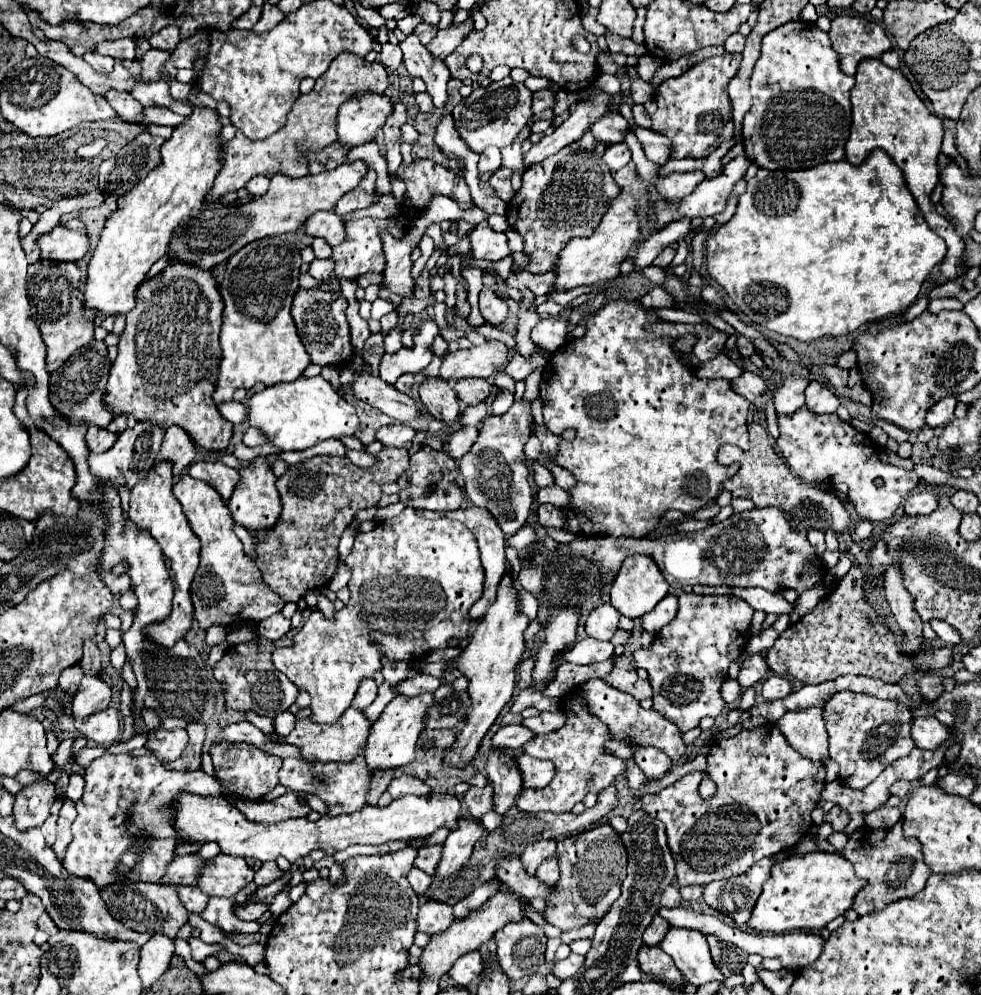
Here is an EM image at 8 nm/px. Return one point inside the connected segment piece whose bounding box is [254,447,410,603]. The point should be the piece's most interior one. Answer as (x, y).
(320, 496)

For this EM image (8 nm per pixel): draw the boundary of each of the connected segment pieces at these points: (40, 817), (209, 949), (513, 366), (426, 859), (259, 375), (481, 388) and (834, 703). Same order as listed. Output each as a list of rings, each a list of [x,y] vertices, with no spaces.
[[[38,779],[26,785],[16,795],[16,803],[14,803],[14,819],[20,831],[26,831],[28,827],[40,827],[50,815],[50,807],[54,799],[56,799],[56,789],[50,781]]]
[[[190,937],[188,943],[191,948],[192,958],[199,963],[210,955],[216,956],[222,950],[221,945],[204,943],[198,937]]]
[[[536,347],[530,357],[524,357],[524,355],[520,355],[520,353],[514,353],[512,361],[504,367],[502,373],[510,375],[514,381],[524,381],[534,369],[544,367],[546,361],[548,361],[548,359],[542,355],[542,349]]]
[[[432,845],[432,847],[418,849],[418,857],[414,861],[414,867],[426,871],[428,875],[434,875],[436,863],[440,861],[440,851],[442,851],[442,845]]]
[[[276,235],[276,237],[252,241],[228,259],[226,273],[220,283],[220,293],[224,297],[226,309],[224,309],[222,331],[220,331],[222,363],[220,363],[218,381],[212,393],[214,403],[224,403],[226,397],[233,397],[236,389],[251,389],[256,383],[276,385],[280,381],[296,381],[310,365],[310,355],[306,353],[290,315],[292,297],[298,291],[300,265],[302,265],[300,247],[292,241],[292,235]]]
[[[460,379],[456,381],[454,391],[466,405],[478,405],[492,393],[492,385],[486,379]]]
[[[844,691],[828,701],[828,705],[824,707],[824,719],[826,731],[830,735],[830,757],[840,765],[840,777],[852,789],[864,789],[892,761],[908,755],[914,749],[910,737],[912,713],[902,703]]]

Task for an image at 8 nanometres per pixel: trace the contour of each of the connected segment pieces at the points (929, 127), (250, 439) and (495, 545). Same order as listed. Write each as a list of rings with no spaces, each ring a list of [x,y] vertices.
[[[862,59],[856,71],[856,85],[850,91],[852,101],[852,127],[850,137],[846,141],[846,159],[852,165],[860,165],[868,153],[876,147],[884,149],[894,163],[902,169],[906,185],[910,193],[914,195],[922,217],[934,229],[948,245],[948,253],[942,261],[942,275],[946,279],[954,279],[960,263],[960,253],[964,251],[964,241],[952,231],[952,225],[948,219],[938,215],[932,199],[930,189],[938,183],[938,169],[936,169],[936,157],[940,153],[944,125],[942,119],[928,111],[924,101],[914,93],[910,81],[898,71],[888,65],[884,65],[880,59]]]
[[[250,427],[246,433],[244,433],[244,445],[248,445],[248,447],[254,447],[254,445],[262,445],[262,443],[266,443],[266,439],[264,439],[264,435],[260,435],[260,431],[256,431],[254,427]]]
[[[464,507],[452,513],[446,513],[450,519],[458,519],[464,523],[474,537],[478,539],[478,547],[482,553],[482,565],[486,569],[486,583],[484,583],[484,593],[482,597],[472,605],[470,609],[470,621],[476,623],[478,619],[484,617],[488,607],[496,601],[496,589],[500,583],[500,575],[506,571],[506,555],[504,555],[504,533],[500,531],[498,523],[494,517],[480,507]]]

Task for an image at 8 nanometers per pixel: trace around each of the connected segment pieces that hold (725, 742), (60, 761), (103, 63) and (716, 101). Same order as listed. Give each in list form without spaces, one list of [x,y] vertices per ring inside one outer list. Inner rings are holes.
[[[774,723],[756,729],[744,729],[734,737],[714,741],[708,753],[708,773],[718,791],[712,799],[704,801],[698,795],[702,773],[688,773],[660,793],[642,795],[642,809],[656,815],[666,825],[668,847],[676,859],[678,885],[706,885],[716,879],[730,879],[742,875],[762,857],[776,855],[792,849],[812,827],[810,813],[820,803],[820,793],[826,785],[824,765],[802,757],[794,751]]]
[[[64,739],[58,747],[58,751],[52,755],[52,759],[58,767],[64,767],[72,759],[72,743],[74,743],[74,739]]]
[[[96,51],[86,53],[84,59],[86,59],[86,61],[94,67],[94,71],[98,71],[98,73],[110,73],[110,71],[114,69],[114,63],[116,63],[112,57],[104,57],[104,55],[96,53]]]
[[[724,53],[720,57],[704,59],[702,63],[690,67],[686,73],[674,79],[662,81],[654,91],[654,101],[658,111],[652,115],[652,129],[666,135],[672,141],[670,159],[682,157],[706,157],[716,151],[724,141],[734,135],[732,121],[732,101],[728,97],[726,85],[740,67],[742,55]]]

